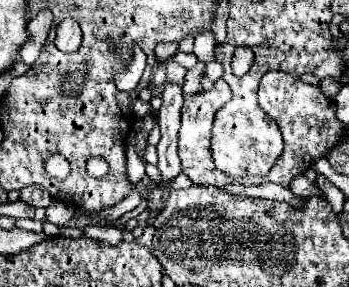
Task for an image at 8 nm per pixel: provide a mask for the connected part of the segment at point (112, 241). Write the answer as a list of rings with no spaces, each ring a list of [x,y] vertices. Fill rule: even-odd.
[[[88,225],[84,229],[84,233],[92,239],[98,239],[98,241],[104,241],[108,245],[118,245],[122,241],[122,233],[120,229],[116,227],[104,227],[104,225]]]

